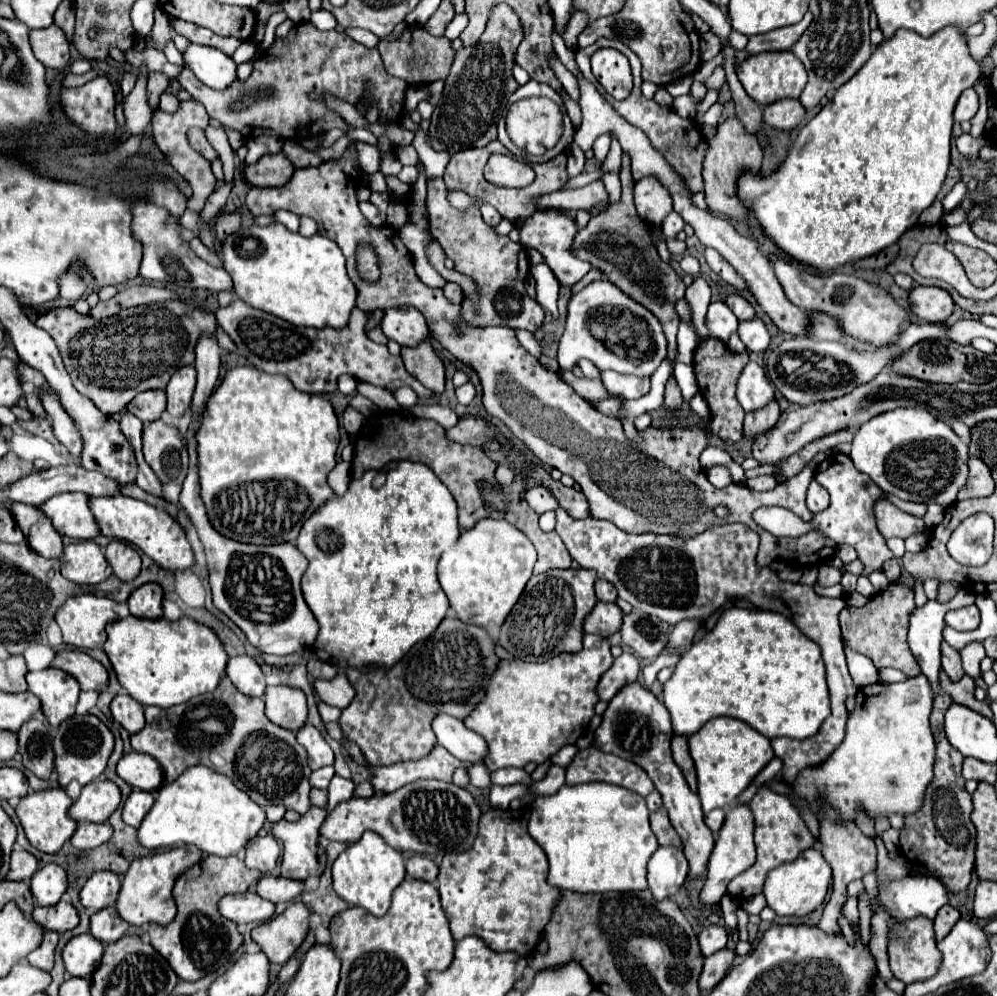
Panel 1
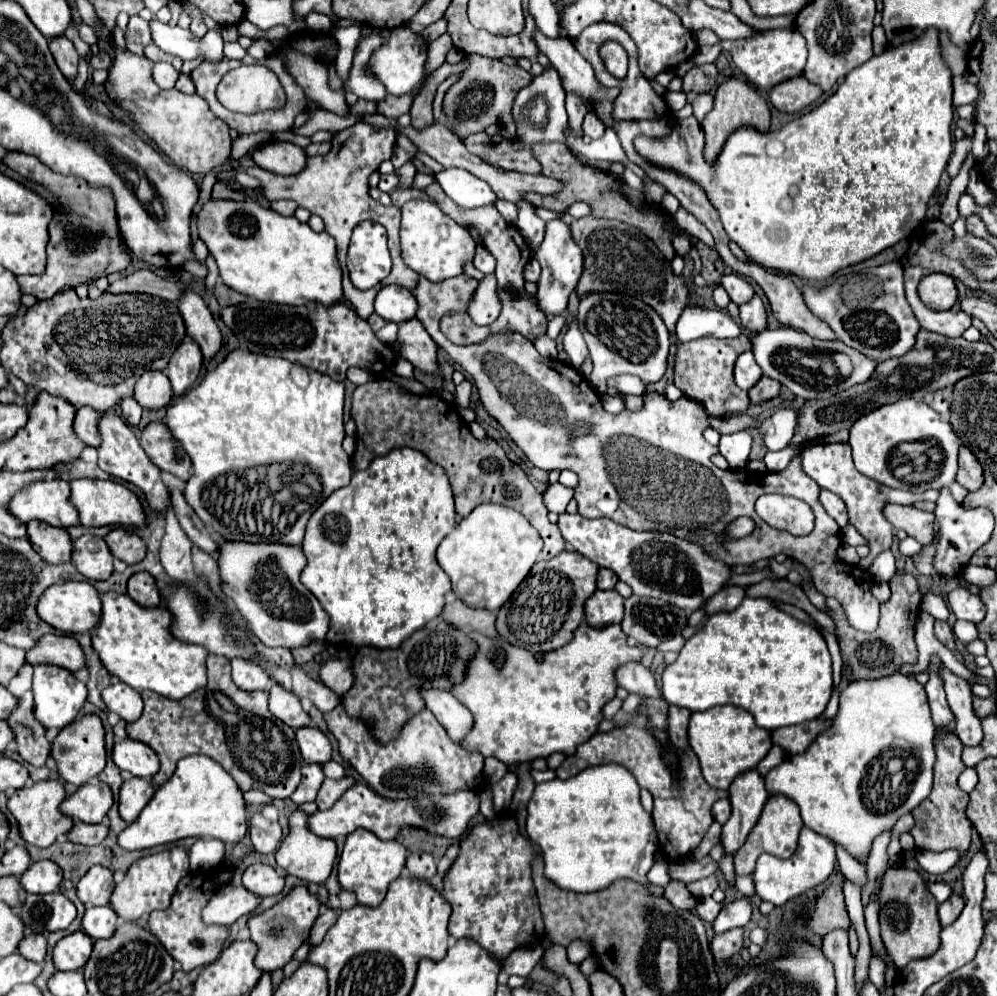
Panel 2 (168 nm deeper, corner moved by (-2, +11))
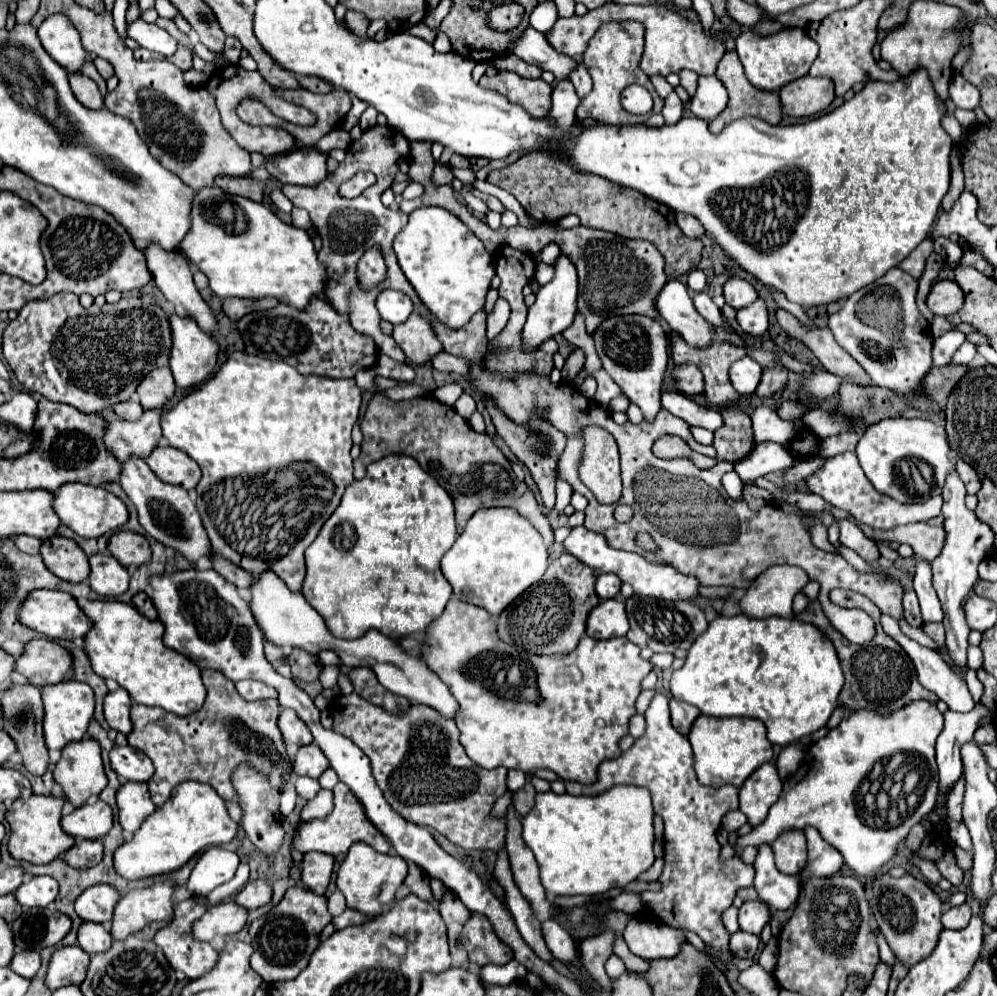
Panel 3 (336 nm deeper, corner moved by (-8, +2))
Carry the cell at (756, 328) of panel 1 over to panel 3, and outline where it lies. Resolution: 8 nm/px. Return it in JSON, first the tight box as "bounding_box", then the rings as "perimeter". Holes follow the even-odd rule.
{"bounding_box":[736,299,768,337],"perimeter":[[[762,299],[754,301],[752,305],[744,307],[738,311],[738,317],[736,317],[740,329],[750,335],[750,337],[762,337],[768,329],[768,311],[766,311],[766,305]]]}

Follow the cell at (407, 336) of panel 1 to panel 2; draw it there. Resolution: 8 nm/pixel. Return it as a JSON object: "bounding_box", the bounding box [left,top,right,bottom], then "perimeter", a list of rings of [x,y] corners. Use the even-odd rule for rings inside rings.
{"bounding_box":[374,284,416,324],"perimeter":[[[390,284],[378,292],[374,300],[374,312],[384,320],[398,324],[416,314],[416,298],[412,298],[406,288]]]}

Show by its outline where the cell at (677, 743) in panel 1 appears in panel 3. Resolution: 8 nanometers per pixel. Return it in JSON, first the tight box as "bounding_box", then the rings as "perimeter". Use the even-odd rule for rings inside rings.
{"bounding_box":[670,699,700,735],"perimeter":[[[670,699],[670,711],[672,711],[672,725],[682,733],[682,735],[688,735],[690,733],[690,727],[694,725],[696,717],[700,715],[700,711],[688,703],[682,703],[682,701],[676,701],[676,699]]]}

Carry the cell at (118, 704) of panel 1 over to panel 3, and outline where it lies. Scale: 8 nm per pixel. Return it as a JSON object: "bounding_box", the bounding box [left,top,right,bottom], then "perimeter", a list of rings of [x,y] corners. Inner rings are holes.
{"bounding_box":[104,689,132,735],"perimeter":[[[122,689],[108,693],[106,699],[104,699],[104,717],[106,717],[108,725],[112,729],[124,733],[124,735],[128,735],[132,731],[130,707],[132,707],[132,699]]]}

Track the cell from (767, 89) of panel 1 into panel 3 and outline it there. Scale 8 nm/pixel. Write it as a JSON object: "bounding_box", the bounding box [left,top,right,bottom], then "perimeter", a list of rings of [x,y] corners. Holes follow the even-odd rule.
{"bounding_box":[736,29,818,91],"perimeter":[[[744,29],[740,37],[736,39],[736,53],[744,65],[748,81],[762,89],[762,91],[780,91],[782,85],[808,75],[816,55],[818,55],[818,45],[802,31],[802,29],[784,29],[776,35],[768,37],[758,37],[752,31]]]}

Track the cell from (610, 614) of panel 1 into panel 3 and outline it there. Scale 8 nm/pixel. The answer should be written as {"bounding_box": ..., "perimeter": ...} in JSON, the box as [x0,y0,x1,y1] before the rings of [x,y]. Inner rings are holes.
{"bounding_box":[586,599,628,639],"perimeter":[[[606,599],[600,601],[588,615],[586,633],[594,639],[610,639],[622,637],[628,631],[628,619],[624,611],[622,599]]]}

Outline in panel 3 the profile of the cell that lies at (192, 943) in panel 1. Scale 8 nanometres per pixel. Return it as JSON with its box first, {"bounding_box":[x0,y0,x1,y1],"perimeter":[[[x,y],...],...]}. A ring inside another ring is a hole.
{"bounding_box":[154,897,218,979],"perimeter":[[[192,897],[186,899],[186,901],[180,901],[174,907],[174,919],[172,919],[172,923],[166,925],[166,927],[162,927],[154,935],[156,945],[164,951],[168,963],[172,965],[172,969],[182,971],[188,979],[198,979],[200,975],[204,975],[206,971],[210,971],[210,967],[214,967],[214,963],[218,963],[218,951],[210,943],[202,943],[202,941],[194,939],[194,935],[192,935],[194,921],[198,921],[198,917],[204,915],[204,913],[206,913],[206,907],[203,904],[197,903],[192,907]]]}

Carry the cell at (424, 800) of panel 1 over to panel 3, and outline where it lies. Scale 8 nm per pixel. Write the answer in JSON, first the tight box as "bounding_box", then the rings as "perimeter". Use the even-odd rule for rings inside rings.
{"bounding_box":[292,783,392,857],"perimeter":[[[338,783],[334,787],[334,811],[324,819],[312,819],[308,823],[302,823],[302,827],[298,829],[298,837],[294,839],[292,845],[302,853],[320,851],[320,853],[330,853],[336,857],[340,853],[346,853],[350,849],[350,845],[356,841],[366,841],[380,853],[388,853],[392,849],[390,841],[364,815],[364,807],[358,801],[358,797],[344,783]]]}

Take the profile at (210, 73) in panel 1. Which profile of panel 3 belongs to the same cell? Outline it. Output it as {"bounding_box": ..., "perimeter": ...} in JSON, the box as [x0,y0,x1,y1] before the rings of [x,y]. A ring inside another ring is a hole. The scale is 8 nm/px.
{"bounding_box":[128,19,178,57],"perimeter":[[[136,19],[132,25],[128,25],[128,37],[132,37],[134,41],[138,41],[140,47],[150,49],[162,57],[174,55],[174,51],[178,49],[178,41],[172,39],[164,29],[160,29],[158,25],[150,25],[144,19]]]}

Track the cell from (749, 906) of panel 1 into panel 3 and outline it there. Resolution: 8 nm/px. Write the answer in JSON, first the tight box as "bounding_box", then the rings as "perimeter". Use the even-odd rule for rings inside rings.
{"bounding_box":[564,693,754,951],"perimeter":[[[656,693],[644,713],[646,731],[634,745],[616,759],[606,759],[598,767],[598,779],[586,787],[584,783],[564,783],[572,795],[598,795],[612,785],[628,783],[646,787],[652,795],[654,813],[664,819],[664,871],[660,875],[662,889],[658,893],[644,891],[644,907],[670,927],[690,929],[720,951],[728,951],[728,931],[720,925],[720,913],[732,905],[738,889],[754,885],[754,867],[740,859],[720,861],[720,845],[716,831],[722,817],[738,809],[736,787],[704,787],[698,783],[694,771],[694,755],[688,739],[680,735],[670,723],[668,697]]]}

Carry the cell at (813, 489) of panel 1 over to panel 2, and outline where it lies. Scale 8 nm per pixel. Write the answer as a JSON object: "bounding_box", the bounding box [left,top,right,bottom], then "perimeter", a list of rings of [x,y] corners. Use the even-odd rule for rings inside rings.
{"bounding_box":[820,490,848,528],"perimeter":[[[822,490],[822,494],[820,494],[820,502],[822,502],[822,506],[826,508],[826,512],[836,520],[838,526],[844,528],[844,526],[848,524],[846,504],[844,504],[836,494],[832,494],[832,492],[828,492],[828,490]]]}

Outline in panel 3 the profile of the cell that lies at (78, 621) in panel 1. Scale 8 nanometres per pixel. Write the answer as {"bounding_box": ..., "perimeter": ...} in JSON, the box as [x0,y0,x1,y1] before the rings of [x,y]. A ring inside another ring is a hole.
{"bounding_box":[20,589,90,639],"perimeter":[[[38,589],[28,595],[24,601],[20,613],[20,621],[52,639],[74,639],[74,637],[84,637],[86,631],[90,631],[90,619],[86,619],[86,613],[78,605],[78,599],[72,599],[70,593],[64,591],[50,591],[50,589]]]}

